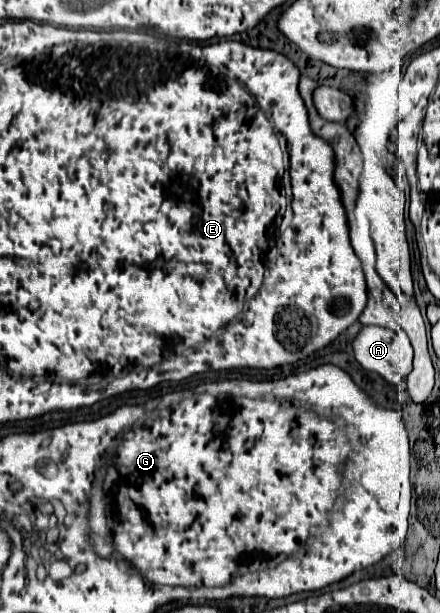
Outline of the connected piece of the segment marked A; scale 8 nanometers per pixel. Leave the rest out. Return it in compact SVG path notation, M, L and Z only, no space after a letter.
M363 327L353 341L355 359L363 369L375 371L391 383L407 379L413 361L413 349L405 331L385 327Z

